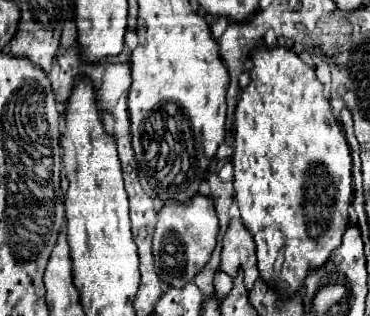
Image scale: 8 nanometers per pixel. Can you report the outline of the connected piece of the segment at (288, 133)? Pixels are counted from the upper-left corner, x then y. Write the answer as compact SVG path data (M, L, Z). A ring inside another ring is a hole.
M266 44L258 46L252 50L252 70L250 70L250 84L246 88L242 88L240 92L240 100L238 100L238 106L236 106L236 132L234 132L234 154L232 154L232 166L234 166L234 192L236 192L236 202L238 202L238 208L240 208L240 216L242 216L242 222L246 226L246 230L254 236L254 242L256 242L256 256L258 256L258 270L260 270L260 278L266 280L266 284L276 290L276 292L284 292L286 296L290 292L296 292L308 270L316 268L316 266L322 266L330 252L336 250L342 242L342 234L348 226L348 206L350 206L350 200L352 200L352 156L350 156L350 146L346 142L346 136L342 132L342 126L340 122L336 120L336 116L332 114L332 108L330 108L330 100L322 94L322 82L316 78L316 72L310 64L306 64L304 60L300 60L300 56L288 48L288 46L282 46L282 44L274 44L272 48L268 48Z

